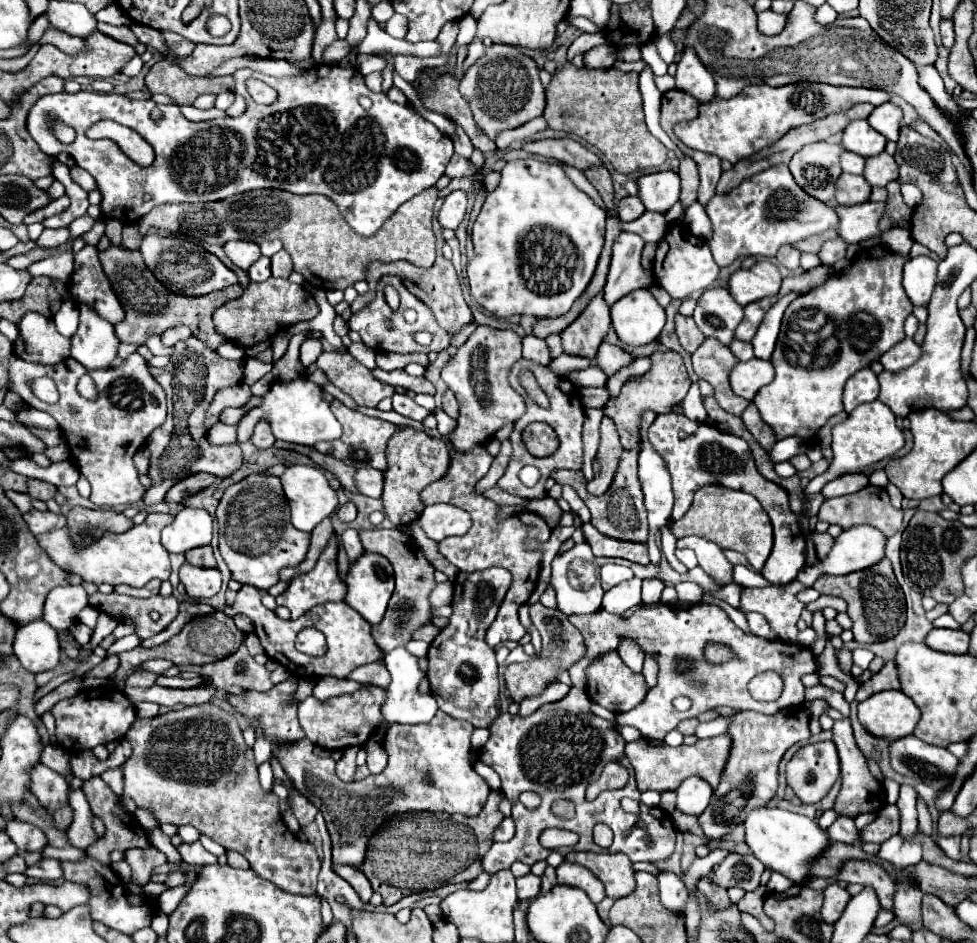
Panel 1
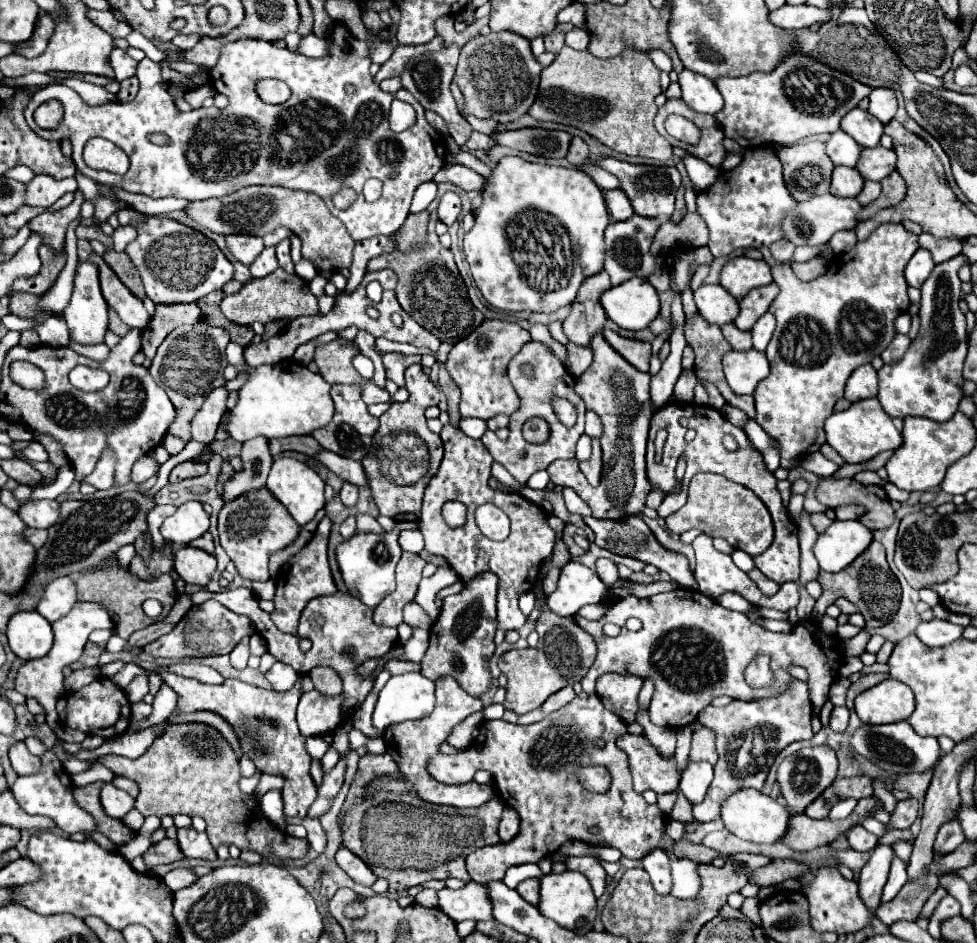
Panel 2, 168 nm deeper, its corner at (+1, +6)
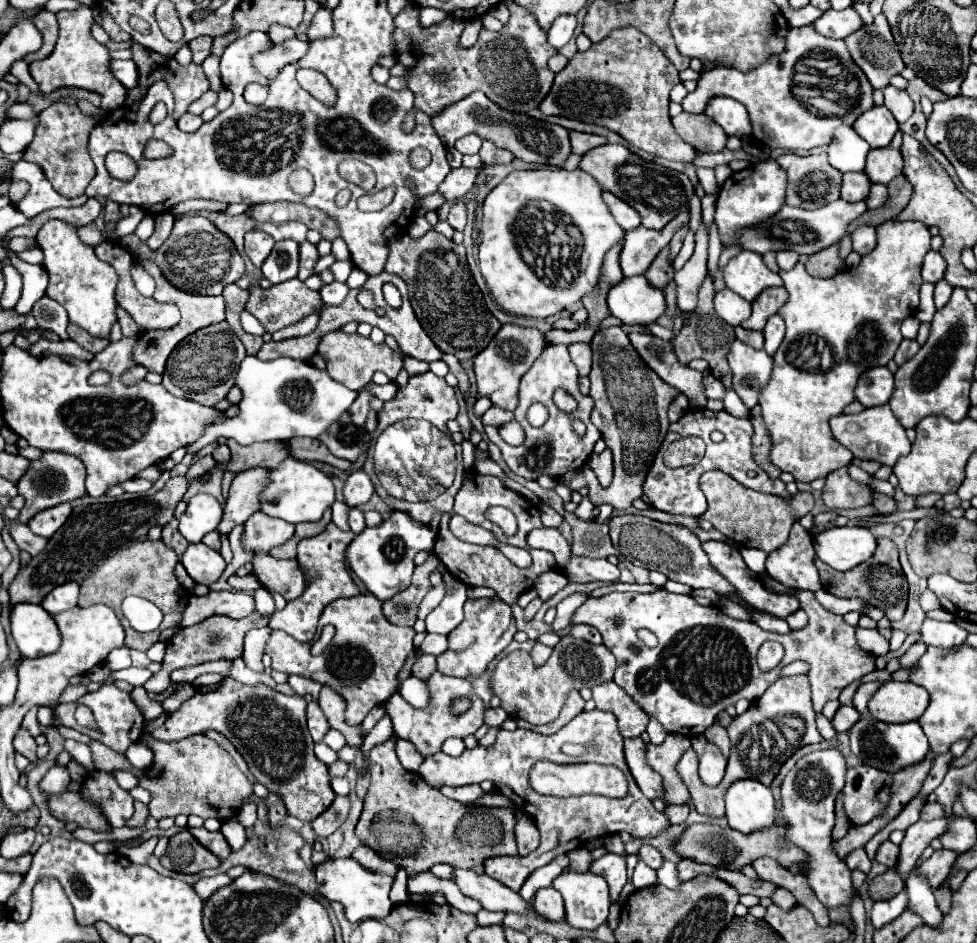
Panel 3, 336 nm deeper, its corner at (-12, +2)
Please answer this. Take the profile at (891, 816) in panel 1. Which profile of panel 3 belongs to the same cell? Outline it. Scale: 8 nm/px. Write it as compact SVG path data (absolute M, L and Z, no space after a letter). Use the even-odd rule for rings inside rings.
M927 802L925 806L923 806L923 810L921 810L921 820L937 820L937 818L941 818L943 816L943 808L941 808L941 804L937 804L937 802Z

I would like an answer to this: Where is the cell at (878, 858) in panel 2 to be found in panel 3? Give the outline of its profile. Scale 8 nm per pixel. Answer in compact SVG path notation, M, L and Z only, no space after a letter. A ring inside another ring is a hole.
M947 818L931 820L931 822L915 822L905 830L905 838L899 846L899 856L895 864L895 872L901 878L907 878L907 874L915 868L917 858L923 854L923 850L929 846L933 838L939 838L947 830Z

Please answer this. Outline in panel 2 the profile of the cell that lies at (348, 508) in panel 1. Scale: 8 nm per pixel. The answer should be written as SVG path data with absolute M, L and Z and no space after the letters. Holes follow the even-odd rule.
M344 482L338 494L340 494L340 500L344 502L344 506L354 506L358 502L358 486L356 484Z

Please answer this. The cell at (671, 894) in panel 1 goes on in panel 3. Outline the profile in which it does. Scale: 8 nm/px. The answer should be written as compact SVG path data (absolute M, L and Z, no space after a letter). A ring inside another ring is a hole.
M641 846L641 850L639 850L639 856L641 856L641 860L647 864L647 866L651 866L653 870L655 868L661 868L661 864L665 862L663 860L663 856L661 856L661 852L659 850L655 850L653 846Z

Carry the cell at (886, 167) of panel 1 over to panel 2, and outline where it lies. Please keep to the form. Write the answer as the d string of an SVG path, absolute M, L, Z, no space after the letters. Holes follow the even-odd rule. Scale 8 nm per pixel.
M874 146L862 150L856 170L864 176L864 180L880 182L884 176L888 176L894 170L894 166L896 166L894 150L888 150L884 146Z

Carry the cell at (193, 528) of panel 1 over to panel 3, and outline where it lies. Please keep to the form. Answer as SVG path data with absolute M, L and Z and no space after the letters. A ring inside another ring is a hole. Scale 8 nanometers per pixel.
M197 494L189 500L185 514L179 518L179 532L191 544L201 542L201 538L213 530L221 522L223 508L209 494Z

